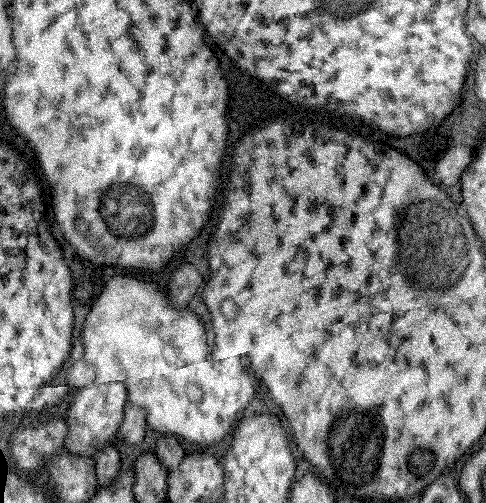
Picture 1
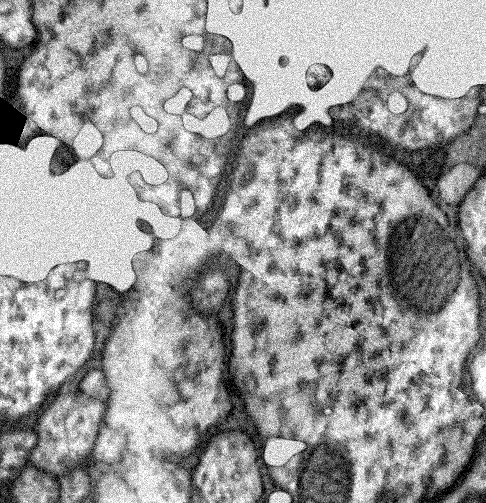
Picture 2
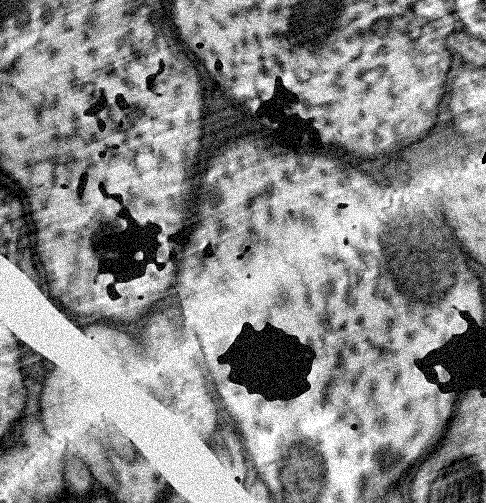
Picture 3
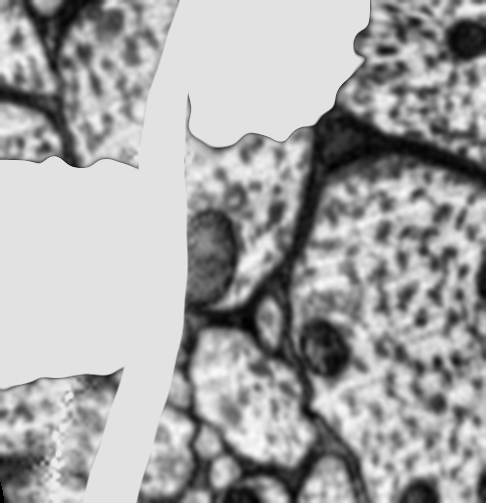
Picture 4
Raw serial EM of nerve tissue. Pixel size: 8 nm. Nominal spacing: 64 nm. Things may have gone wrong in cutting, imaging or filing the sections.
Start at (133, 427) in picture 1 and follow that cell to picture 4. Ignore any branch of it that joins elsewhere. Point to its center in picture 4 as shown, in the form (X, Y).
(209, 445)

